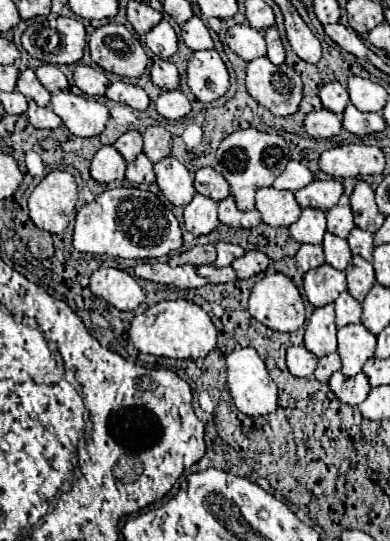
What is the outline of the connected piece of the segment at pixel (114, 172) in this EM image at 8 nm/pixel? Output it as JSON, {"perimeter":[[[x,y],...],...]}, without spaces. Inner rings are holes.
{"perimeter":[[[104,145],[92,157],[90,175],[96,183],[108,185],[112,181],[122,181],[124,171],[126,171],[126,161],[122,159],[122,155],[118,155],[118,151],[112,145]]]}

